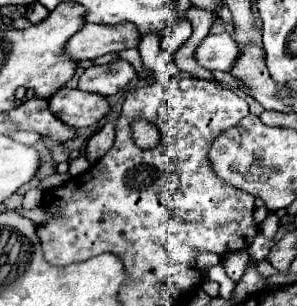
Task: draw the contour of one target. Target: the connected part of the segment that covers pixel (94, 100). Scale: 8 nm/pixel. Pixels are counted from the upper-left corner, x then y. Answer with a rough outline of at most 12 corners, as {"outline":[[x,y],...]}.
{"outline":[[61,88],[51,112],[73,128],[97,124],[111,112],[101,94]]}

